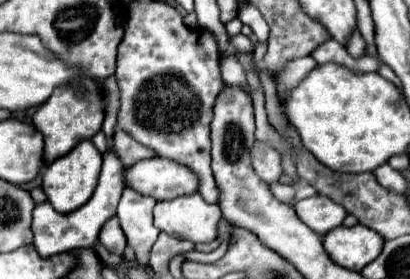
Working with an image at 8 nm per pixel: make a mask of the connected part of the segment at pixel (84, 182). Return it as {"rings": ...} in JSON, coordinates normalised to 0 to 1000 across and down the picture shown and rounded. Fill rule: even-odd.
{"rings":[[[212,498],[212,505],[198,505],[188,527],[178,527],[163,556],[134,570],[120,599],[110,599],[105,685],[115,699],[115,720],[129,735],[129,749],[163,771],[163,763],[193,749],[198,735],[207,735],[237,670],[246,584],[251,584],[251,556]]]}

